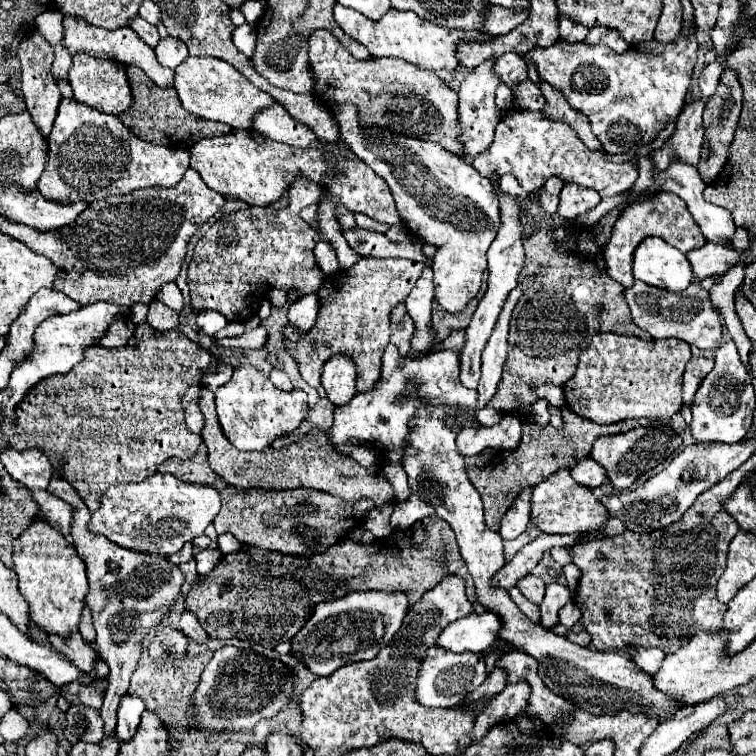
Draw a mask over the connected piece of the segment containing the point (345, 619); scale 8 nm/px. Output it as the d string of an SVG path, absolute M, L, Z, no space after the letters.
M366 590L320 602L314 608L310 620L292 638L292 654L298 656L298 660L304 662L316 676L330 676L340 666L374 658L382 646L390 644L402 624L406 610L408 598L402 592L386 594Z

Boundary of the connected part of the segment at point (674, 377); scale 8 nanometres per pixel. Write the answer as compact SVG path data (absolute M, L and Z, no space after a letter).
M596 334L580 354L576 374L564 384L566 406L596 424L614 424L628 418L670 418L682 408L682 372L690 356L690 346L676 338L642 340L622 334Z

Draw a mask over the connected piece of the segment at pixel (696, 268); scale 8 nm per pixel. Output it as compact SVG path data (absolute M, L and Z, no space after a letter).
M706 242L702 248L690 250L686 258L692 266L692 274L696 280L702 280L706 276L726 274L728 266L740 260L738 252L732 246L718 246L712 242Z

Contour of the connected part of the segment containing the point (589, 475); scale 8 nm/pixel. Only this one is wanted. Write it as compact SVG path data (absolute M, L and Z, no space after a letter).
M584 458L584 460L580 460L578 464L574 464L572 470L570 470L570 476L572 476L576 482L586 484L586 486L590 486L590 488L600 486L600 484L604 484L604 480L606 480L606 474L604 474L602 466L600 466L598 462L594 462L592 458Z

